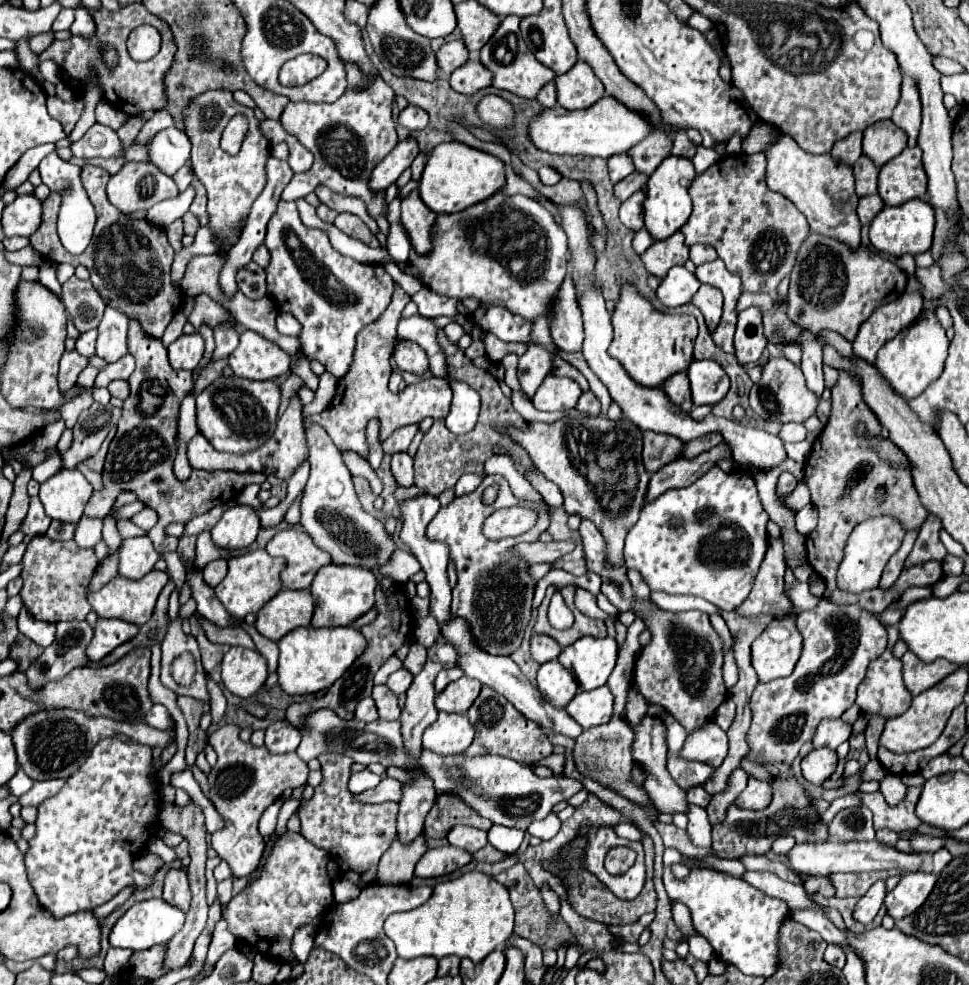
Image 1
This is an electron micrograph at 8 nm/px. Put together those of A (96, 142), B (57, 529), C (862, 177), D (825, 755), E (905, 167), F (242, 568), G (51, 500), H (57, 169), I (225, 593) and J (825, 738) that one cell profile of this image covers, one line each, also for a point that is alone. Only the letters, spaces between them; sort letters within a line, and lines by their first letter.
A
B
C
D
E
F I
G
H
J

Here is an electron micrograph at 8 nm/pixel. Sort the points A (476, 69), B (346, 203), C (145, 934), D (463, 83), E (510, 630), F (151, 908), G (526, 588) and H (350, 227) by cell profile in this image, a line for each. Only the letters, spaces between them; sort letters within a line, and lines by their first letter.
A D
B
C F
E G
H

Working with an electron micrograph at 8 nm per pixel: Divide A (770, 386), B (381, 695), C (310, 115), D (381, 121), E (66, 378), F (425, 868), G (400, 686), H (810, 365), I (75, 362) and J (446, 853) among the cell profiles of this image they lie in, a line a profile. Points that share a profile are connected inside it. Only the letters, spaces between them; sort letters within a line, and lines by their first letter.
A
B
C D
E I
F J
G
H

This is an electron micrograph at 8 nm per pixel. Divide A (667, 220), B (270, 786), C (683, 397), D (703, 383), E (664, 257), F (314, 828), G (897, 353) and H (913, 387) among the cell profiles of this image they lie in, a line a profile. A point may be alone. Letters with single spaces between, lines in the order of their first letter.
A
B
C
D
E
F
G H

